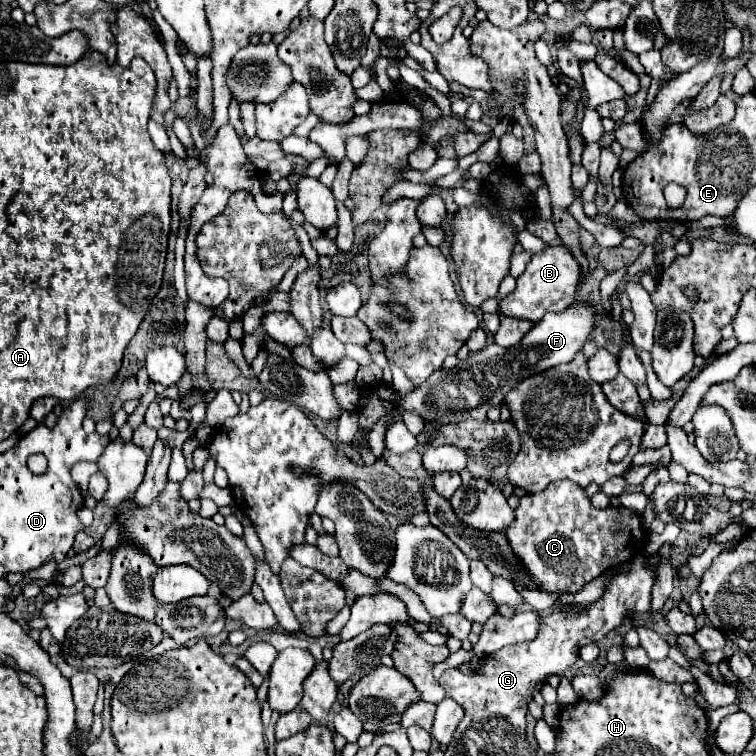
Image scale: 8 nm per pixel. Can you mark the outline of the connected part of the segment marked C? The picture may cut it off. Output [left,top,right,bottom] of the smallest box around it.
[506,481,646,593]

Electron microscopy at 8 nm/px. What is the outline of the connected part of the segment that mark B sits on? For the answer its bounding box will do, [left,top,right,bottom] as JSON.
[498,245,580,321]

